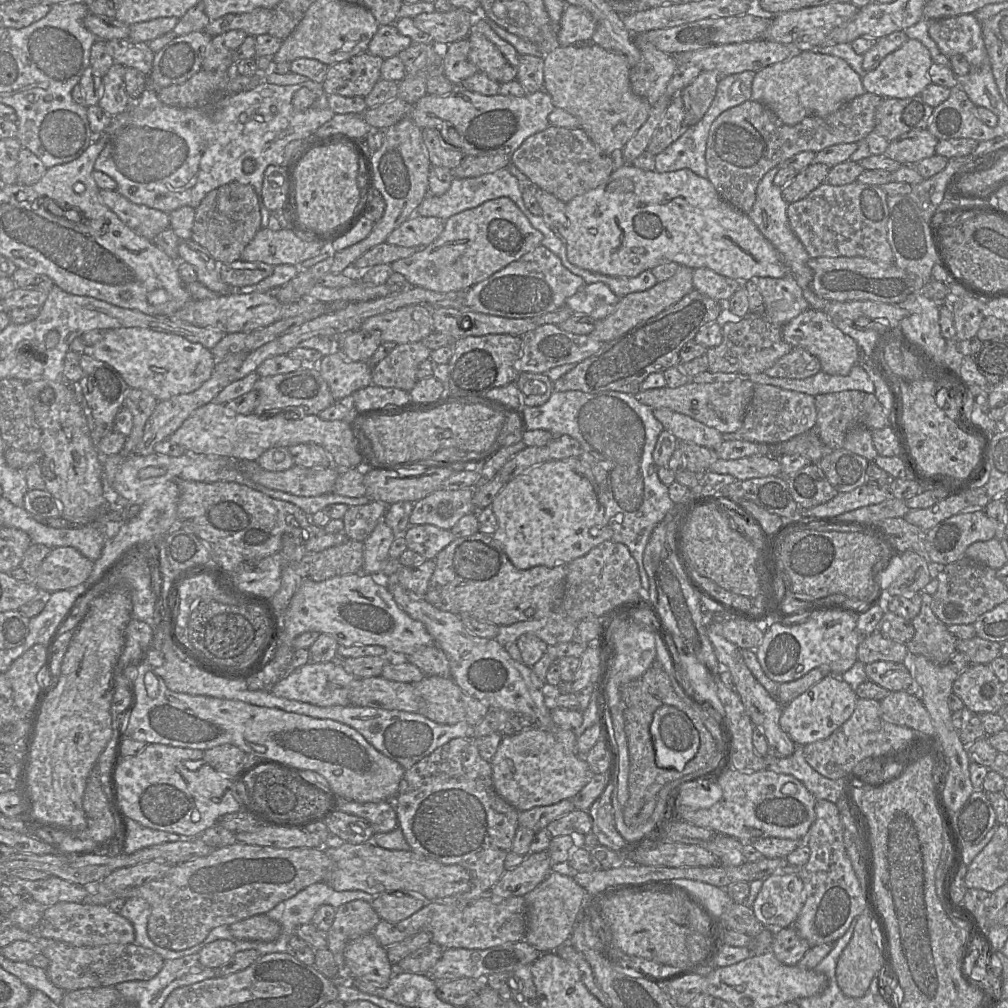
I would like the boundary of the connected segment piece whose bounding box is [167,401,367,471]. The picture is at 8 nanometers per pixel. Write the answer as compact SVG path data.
M212 401L196 409L167 440L182 446L192 454L226 456L238 461L257 461L270 448L288 448L297 444L314 443L329 453L332 466L338 471L367 467L367 462L363 462L360 454L360 443L356 440L349 421L327 421L318 415L241 415L230 412L225 405Z

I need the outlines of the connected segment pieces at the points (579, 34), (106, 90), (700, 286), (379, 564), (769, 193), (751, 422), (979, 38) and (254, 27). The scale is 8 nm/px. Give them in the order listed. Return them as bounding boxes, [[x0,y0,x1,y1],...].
[[557,5,595,46],[98,63,131,116],[693,268,743,302],[361,520,394,574],[748,166,828,311],[727,384,817,444],[929,14,989,68],[203,8,274,37]]

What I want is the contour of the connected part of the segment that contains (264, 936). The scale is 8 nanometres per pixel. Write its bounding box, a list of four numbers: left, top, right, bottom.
[228,914,281,942]

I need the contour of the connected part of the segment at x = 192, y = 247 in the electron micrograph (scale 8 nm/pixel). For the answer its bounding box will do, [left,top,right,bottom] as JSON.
[178,238,232,295]

